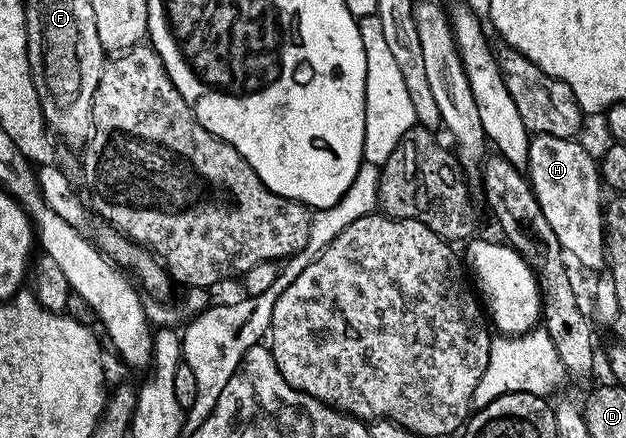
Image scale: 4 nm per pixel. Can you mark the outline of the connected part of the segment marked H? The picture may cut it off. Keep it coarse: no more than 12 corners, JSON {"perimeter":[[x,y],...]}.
{"perimeter":[[534,135],[527,179],[562,252],[607,264],[598,161]]}

